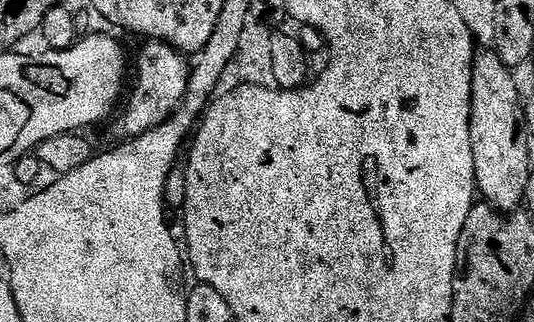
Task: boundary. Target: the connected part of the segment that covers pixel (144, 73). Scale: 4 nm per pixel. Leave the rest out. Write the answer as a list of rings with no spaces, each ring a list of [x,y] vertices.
[[[147,40],[143,45],[146,46],[139,51],[138,62],[135,65],[133,62],[132,65],[132,84],[125,94],[124,104],[117,110],[116,116],[113,118],[113,121],[115,120],[114,133],[118,139],[139,137],[156,127],[160,127],[182,106],[182,100],[188,87],[191,62],[183,54],[177,53],[172,46],[165,45],[163,41]]]

